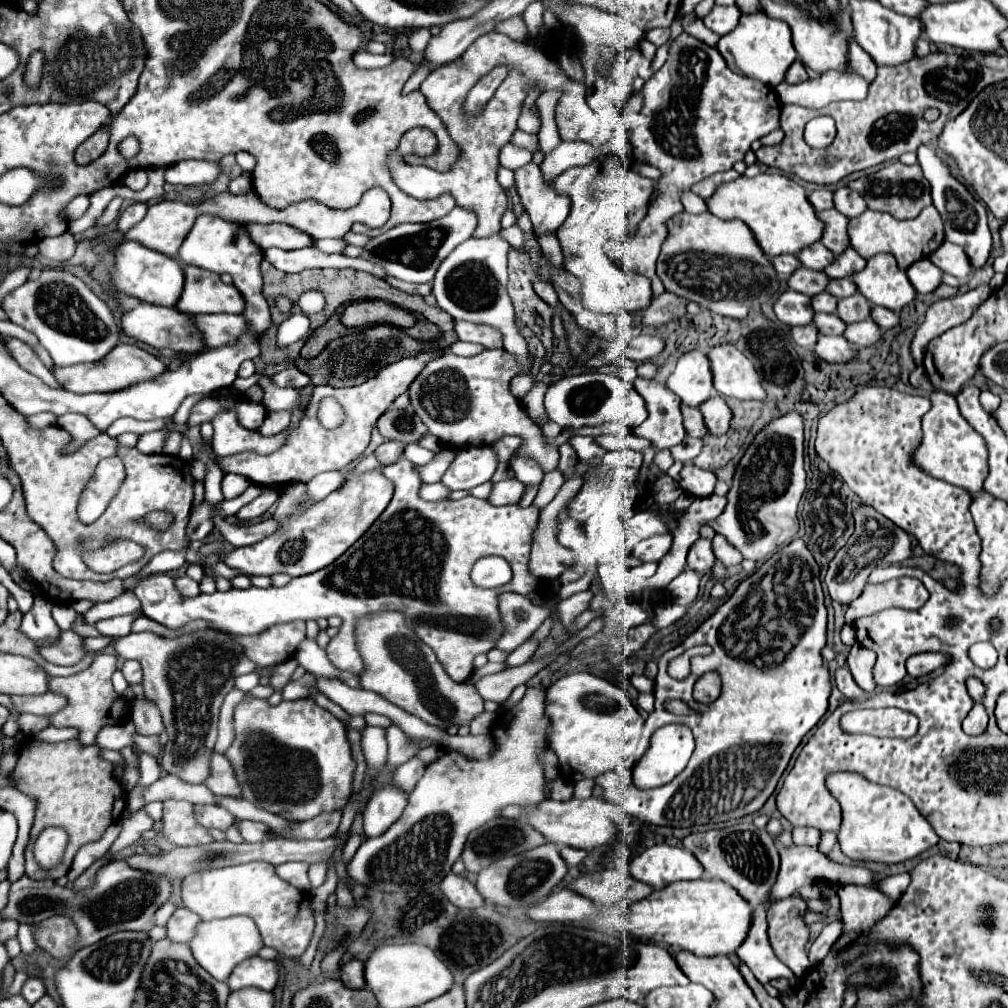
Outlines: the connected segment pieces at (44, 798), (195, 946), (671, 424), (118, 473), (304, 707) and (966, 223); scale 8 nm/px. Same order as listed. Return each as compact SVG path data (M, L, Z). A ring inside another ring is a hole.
M26 738L18 752L16 776L18 790L36 800L36 820L32 826L30 842L26 846L26 874L30 878L60 878L68 872L74 854L82 844L98 840L104 830L118 822L126 810L126 790L114 778L114 766L98 758L98 746L82 746L78 740L66 742L42 742L36 738ZM44 828L62 828L68 834L68 846L64 858L56 868L44 870L34 860L34 842Z
M226 918L226 920L210 920L210 922L200 922L196 926L194 938L188 942L194 960L214 978L224 982L232 968L240 964L242 960L256 956L256 952L262 948L262 938L258 934L258 928L250 918Z
M636 378L634 388L636 388L636 392L644 398L646 410L648 410L648 418L646 418L638 428L634 428L634 434L636 434L636 436L648 438L648 440L652 442L652 448L644 452L644 466L642 466L642 470L648 472L648 466L652 464L650 458L654 458L654 454L656 454L658 450L668 450L668 448L680 444L680 442L684 440L686 432L684 432L682 416L680 416L680 398L678 398L674 392L666 390L666 386L658 384L656 380L644 380L644 378Z
M109 457L98 464L94 478L80 498L78 514L82 522L94 522L106 510L108 500L116 494L122 478L125 478L125 469L119 457Z
M246 694L246 702L242 702L242 706L234 712L234 730L236 738L226 756L234 766L246 800L290 820L312 820L324 810L336 810L340 804L348 802L352 794L356 760L350 750L346 726L328 710L320 708L312 698L294 702L282 700L278 706L270 706L266 700Z
M922 144L918 148L918 162L924 170L926 180L930 182L932 202L942 216L944 240L962 246L966 250L966 256L968 256L972 268L980 270L988 262L988 256L990 256L990 250L992 250L992 234L990 234L988 222L986 222L986 216L988 216L986 206L978 198L974 198L974 194L970 194L954 176L950 176L948 166L936 156L934 148Z

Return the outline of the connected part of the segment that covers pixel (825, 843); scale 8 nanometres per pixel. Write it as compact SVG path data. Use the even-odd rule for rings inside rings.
M822 832L822 842L820 842L818 850L822 850L822 854L824 854L824 856L828 856L828 854L830 854L830 850L834 848L834 844L838 844L836 834L834 834L834 832Z

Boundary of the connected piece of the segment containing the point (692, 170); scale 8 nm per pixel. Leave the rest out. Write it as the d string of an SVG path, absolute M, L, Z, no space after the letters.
M680 34L678 38L672 40L666 64L650 80L646 80L642 90L632 92L632 96L626 100L626 120L628 120L626 130L634 146L634 160L656 166L662 172L662 176L656 180L656 194L648 202L646 216L636 224L634 230L630 230L624 242L616 244L610 250L610 256L624 270L650 278L654 290L652 300L658 294L664 294L664 286L656 276L656 258L660 252L660 244L666 238L666 220L684 210L680 202L682 194L690 190L696 182L716 172L730 170L736 162L744 160L754 140L760 140L762 136L780 130L780 108L782 106L778 96L766 84L734 74L722 62L722 56L718 54L716 48L706 46L704 42L696 40L690 34Z

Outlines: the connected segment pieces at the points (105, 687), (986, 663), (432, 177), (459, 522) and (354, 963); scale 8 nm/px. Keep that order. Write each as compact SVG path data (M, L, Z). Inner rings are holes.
M100 652L96 654L94 662L86 670L72 674L68 678L58 678L58 688L50 686L50 690L64 694L68 698L68 706L62 712L50 716L50 724L52 726L74 726L80 730L82 744L94 744L94 738L102 726L124 722L126 720L124 698L114 692L112 680L110 680L116 670L118 670L118 658L114 654Z
M978 642L970 647L969 657L977 666L988 669L996 664L998 654L990 642Z
M490 32L478 38L462 58L438 66L430 72L426 82L426 100L430 108L444 120L450 136L458 142L462 150L462 158L452 166L452 170L446 173L435 172L426 166L409 165L404 161L404 148L398 148L392 152L387 160L390 176L396 186L400 186L406 194L414 198L436 198L444 192L450 192L456 198L458 206L472 208L478 216L478 226L474 230L474 238L484 238L490 234L500 232L500 218L508 206L504 188L496 182L496 168L498 168L498 150L502 144L506 144L512 134L516 132L516 120L520 104L526 96L528 82L538 78L550 78L556 70L562 70L556 60L546 56L546 52L538 46L536 40L528 42L516 42L500 32ZM506 64L512 68L512 72L506 76L502 86L498 86L498 92L490 98L490 102L484 106L484 110L476 116L464 114L464 100L472 86L488 74L494 66Z
M406 458L384 466L382 472L396 484L390 506L382 512L382 518L330 566L314 574L292 578L292 582L282 588L230 588L226 592L200 594L194 598L184 598L176 590L174 578L168 574L154 574L140 582L142 614L170 630L180 630L192 620L206 620L210 630L224 634L256 634L280 622L340 616L344 620L342 628L338 636L330 640L326 654L340 670L360 676L364 672L364 662L356 646L358 620L370 614L396 610L404 614L406 626L434 650L448 676L454 682L466 682L472 674L474 656L492 650L502 634L498 596L502 592L530 596L546 584L528 574L538 508L496 508L471 495L460 500L422 500L418 466ZM480 556L502 556L512 566L514 578L502 588L476 586L470 578L470 570Z
M350 960L340 966L340 980L354 990L364 988L364 978L362 978L362 962L360 960Z

